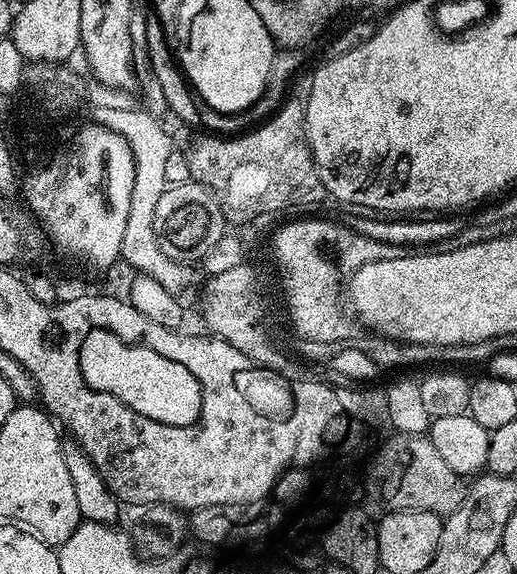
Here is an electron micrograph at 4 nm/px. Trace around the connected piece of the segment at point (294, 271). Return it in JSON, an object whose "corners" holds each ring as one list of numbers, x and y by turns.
{"corners":[[304,217,301,221,277,224,271,230,272,253,280,268,280,285,288,304,288,321,300,341,336,345,352,333,352,325,336,306,336,288,370,263,401,256,399,245,378,242,356,231,351,224,327,221,324,217]]}

